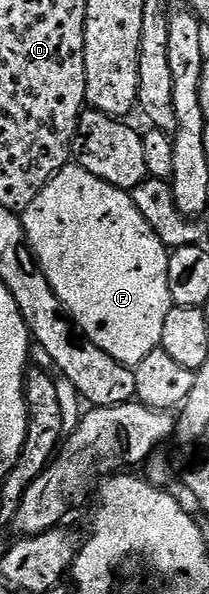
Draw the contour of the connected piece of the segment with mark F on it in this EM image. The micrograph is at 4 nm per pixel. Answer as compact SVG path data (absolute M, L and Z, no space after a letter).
M70 164L47 183L39 196L35 196L33 203L23 211L23 221L33 257L47 276L55 296L63 300L65 313L89 341L103 348L107 356L115 356L115 360L134 368L143 356L160 347L163 323L167 320L167 312L174 307L169 287L171 250L155 236L151 224L147 224L126 191L99 180L99 176L91 176L82 166Z

